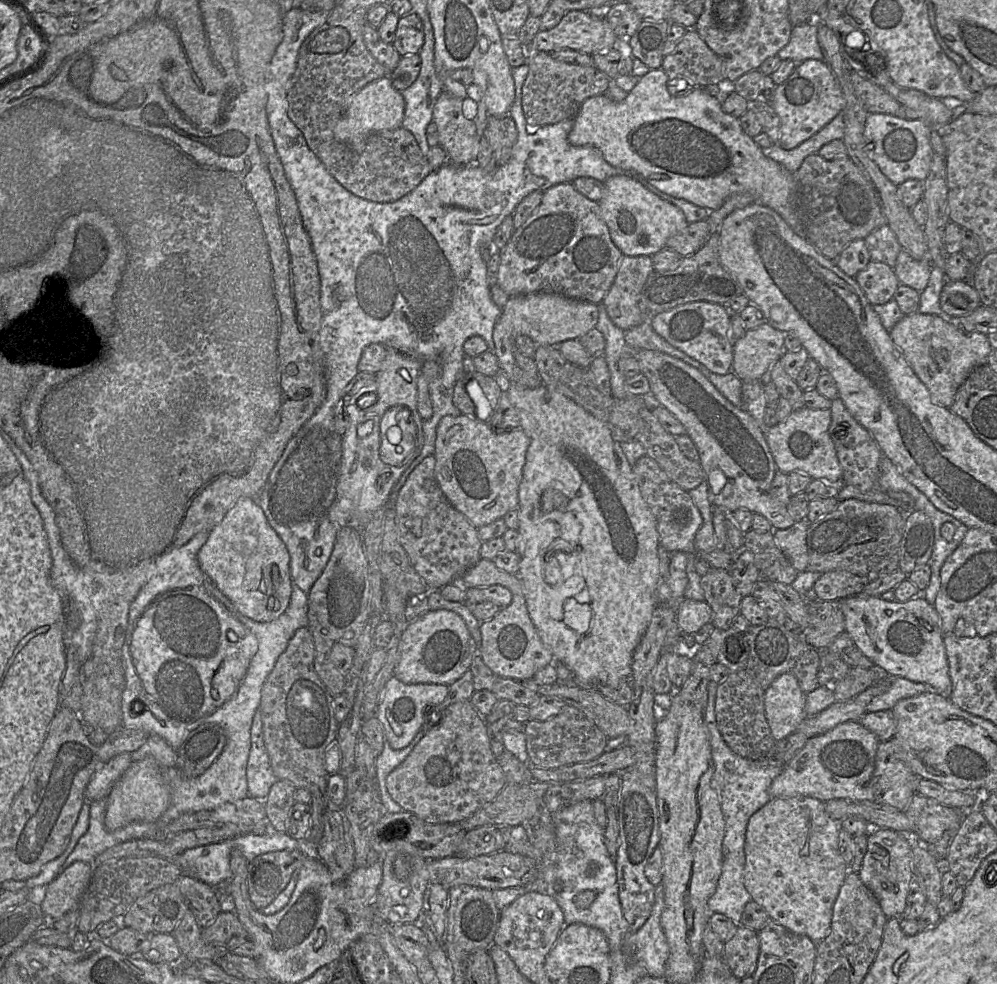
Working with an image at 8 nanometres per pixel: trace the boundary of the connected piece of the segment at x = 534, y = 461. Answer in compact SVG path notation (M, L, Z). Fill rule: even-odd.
M510 384L507 393L519 414L521 429L530 439L519 485L516 549L519 570L515 574L521 581L529 616L540 639L552 652L554 662L566 665L579 683L617 688L622 680L631 675L633 652L656 607L656 590L661 583L661 573L655 517L641 495L633 466L623 453L620 442L612 438L603 422L545 384L535 388ZM549 488L559 490L567 497L565 509L549 513L541 510L542 493ZM559 538L570 542L574 551L567 554L549 549L550 544ZM568 598L590 605L591 622L584 634L575 632L563 621L563 605Z

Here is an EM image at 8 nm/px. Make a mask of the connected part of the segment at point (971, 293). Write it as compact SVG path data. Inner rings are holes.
M948 281L940 294L942 311L950 317L965 316L981 305L977 290L970 281Z

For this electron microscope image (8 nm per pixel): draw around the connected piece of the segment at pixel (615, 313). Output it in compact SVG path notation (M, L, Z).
M624 256L620 260L619 268L616 277L603 298L602 304L611 321L624 331L632 327L640 325L645 319L645 316L640 308L641 291L643 286L654 271L651 256Z

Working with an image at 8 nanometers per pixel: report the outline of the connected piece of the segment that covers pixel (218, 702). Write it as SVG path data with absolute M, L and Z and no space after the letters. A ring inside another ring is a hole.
M202 531L197 533L188 543L181 547L170 547L165 550L162 554L154 557L156 568L160 568L158 573L153 576L141 589L134 601L130 606L129 617L128 617L128 627L126 631L125 642L122 648L123 662L125 668L125 678L126 686L123 692L122 698L122 712L123 712L123 726L131 730L141 730L150 735L158 735L162 737L168 745L178 752L180 746L188 737L188 735L195 730L197 727L204 723L214 723L221 726L226 734L227 742L226 745L216 759L216 761L200 776L196 778L186 778L183 776L181 771L177 767L163 768L163 776L165 782L169 788L171 800L168 809L163 813L160 819L156 822L146 823L146 822L133 822L115 831L108 831L105 826L105 815L107 809L107 798L102 798L90 803L90 816L89 816L89 827L84 835L78 840L74 850L67 857L65 862L61 867L61 871L76 861L83 861L88 864L94 865L94 862L98 855L104 852L106 849L113 847L117 844L124 842L136 840L136 839L146 839L155 837L156 834L168 825L171 821L177 819L182 814L188 812L197 812L203 810L212 810L224 803L233 803L241 800L248 796L248 784L247 784L247 765L250 755L251 748L251 726L255 712L260 707L261 693L263 685L272 672L278 657L286 650L290 639L293 637L295 632L305 626L309 626L308 619L308 594L303 592L294 582L292 588L291 599L288 608L285 612L278 618L271 622L258 622L254 621L248 617L242 615L233 605L233 603L217 588L215 583L211 578L202 570L198 562L198 552L205 544L209 537L209 531ZM137 699L138 704L133 711L133 700Z

